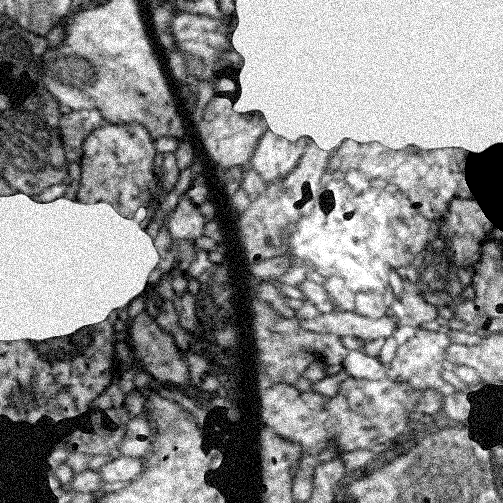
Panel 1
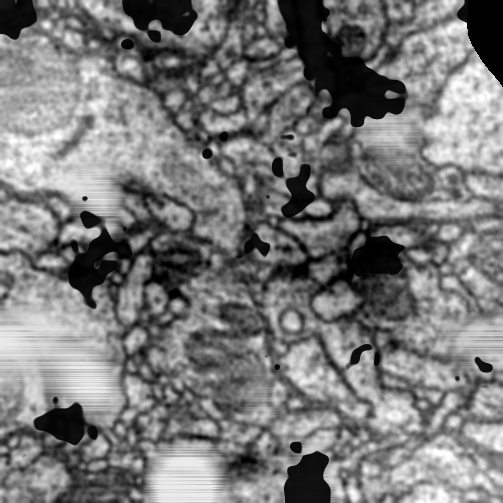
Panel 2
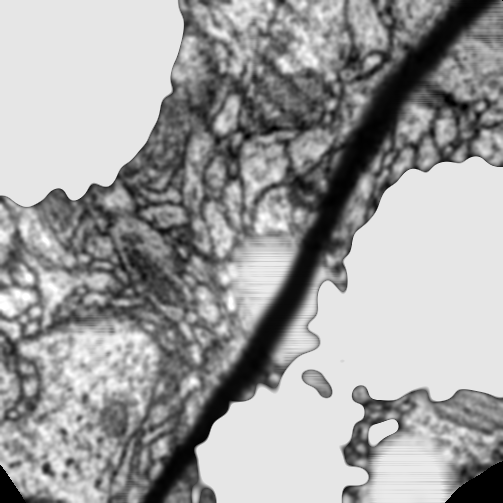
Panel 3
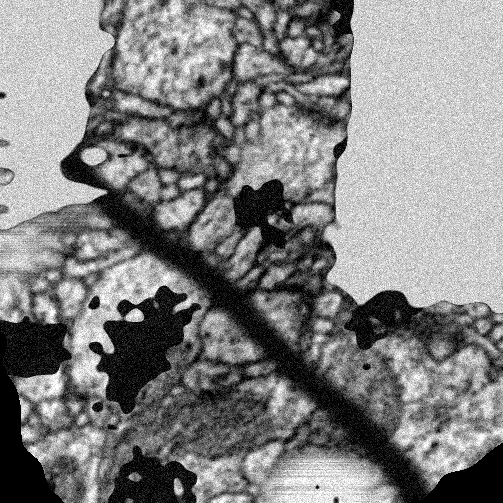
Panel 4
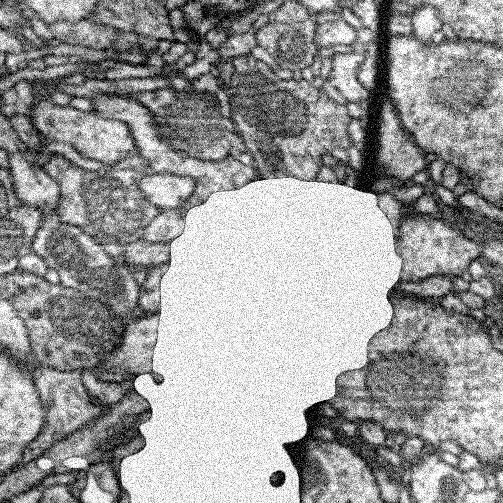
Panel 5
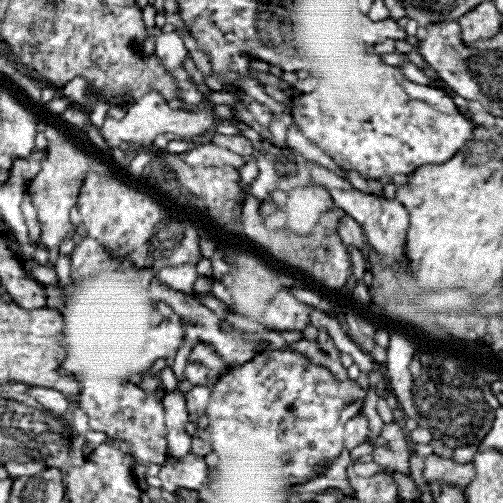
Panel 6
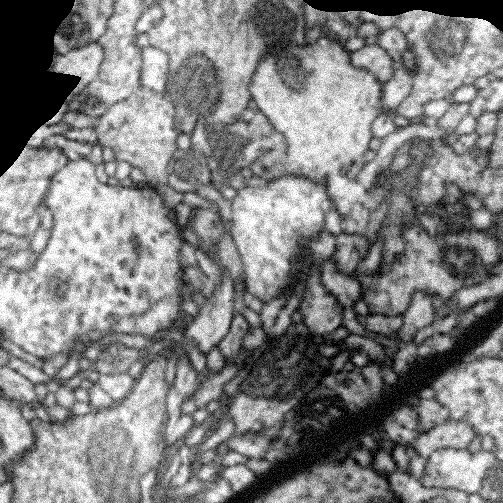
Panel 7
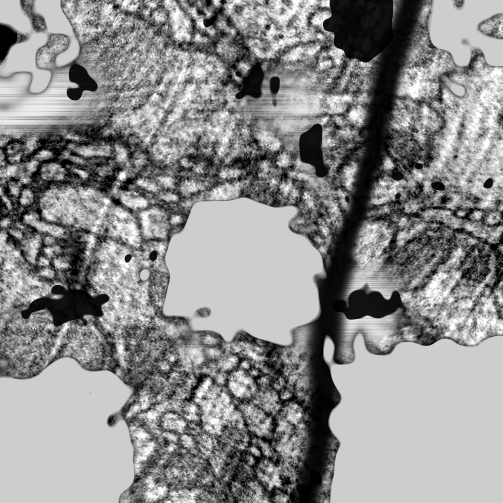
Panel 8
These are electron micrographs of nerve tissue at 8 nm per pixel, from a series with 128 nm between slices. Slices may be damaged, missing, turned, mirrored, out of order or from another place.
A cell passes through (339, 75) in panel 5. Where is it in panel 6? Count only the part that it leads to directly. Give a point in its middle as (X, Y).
(189, 475)

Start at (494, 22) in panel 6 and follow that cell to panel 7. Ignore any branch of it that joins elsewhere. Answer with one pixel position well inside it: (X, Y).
(155, 67)

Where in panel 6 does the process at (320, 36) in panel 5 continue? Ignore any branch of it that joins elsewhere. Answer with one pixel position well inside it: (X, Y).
(287, 313)

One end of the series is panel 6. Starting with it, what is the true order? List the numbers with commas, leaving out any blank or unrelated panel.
6, 4, 1, 7, 8, 3, 2, 5

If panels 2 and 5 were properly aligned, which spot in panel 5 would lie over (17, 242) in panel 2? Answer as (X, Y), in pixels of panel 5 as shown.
(410, 229)

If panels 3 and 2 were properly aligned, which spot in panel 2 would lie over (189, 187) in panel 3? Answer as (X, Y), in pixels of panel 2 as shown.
(330, 174)

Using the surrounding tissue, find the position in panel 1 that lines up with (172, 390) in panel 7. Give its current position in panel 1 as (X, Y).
(182, 397)

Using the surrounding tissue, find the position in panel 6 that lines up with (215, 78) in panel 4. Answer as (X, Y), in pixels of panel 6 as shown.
(270, 370)

